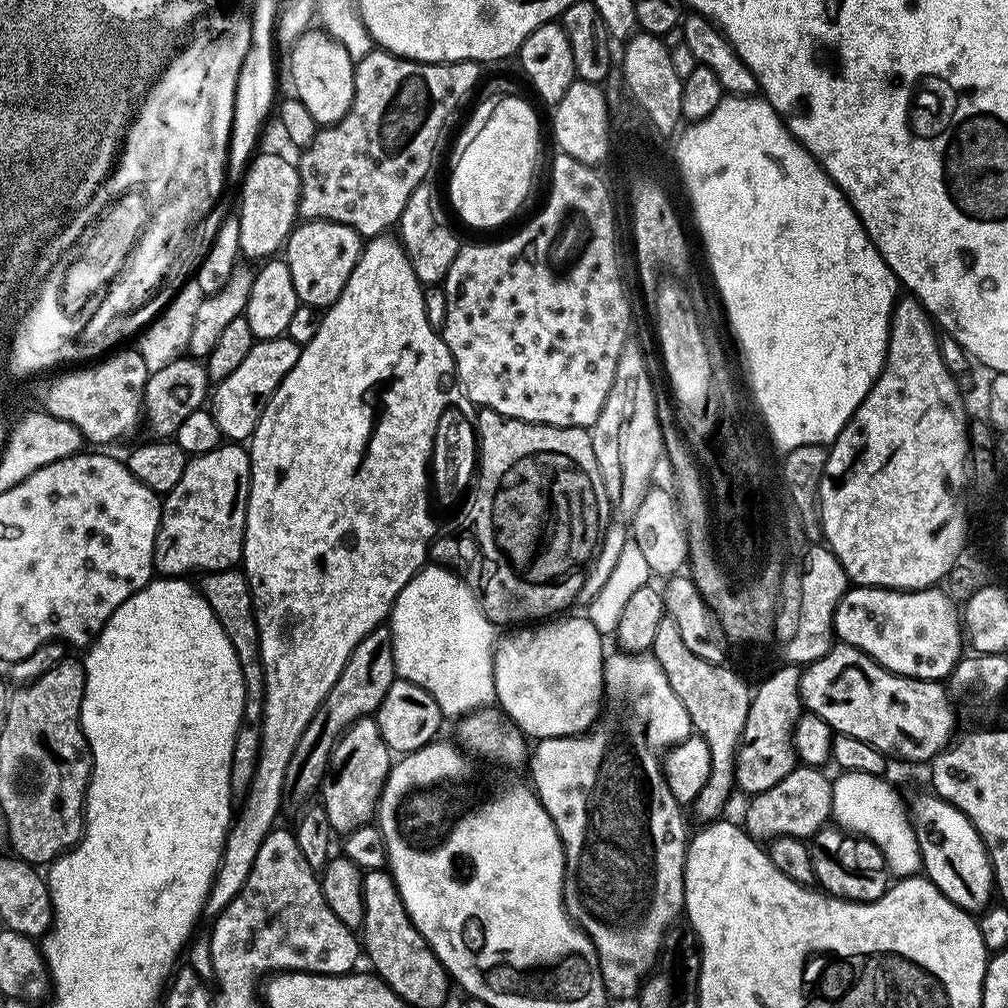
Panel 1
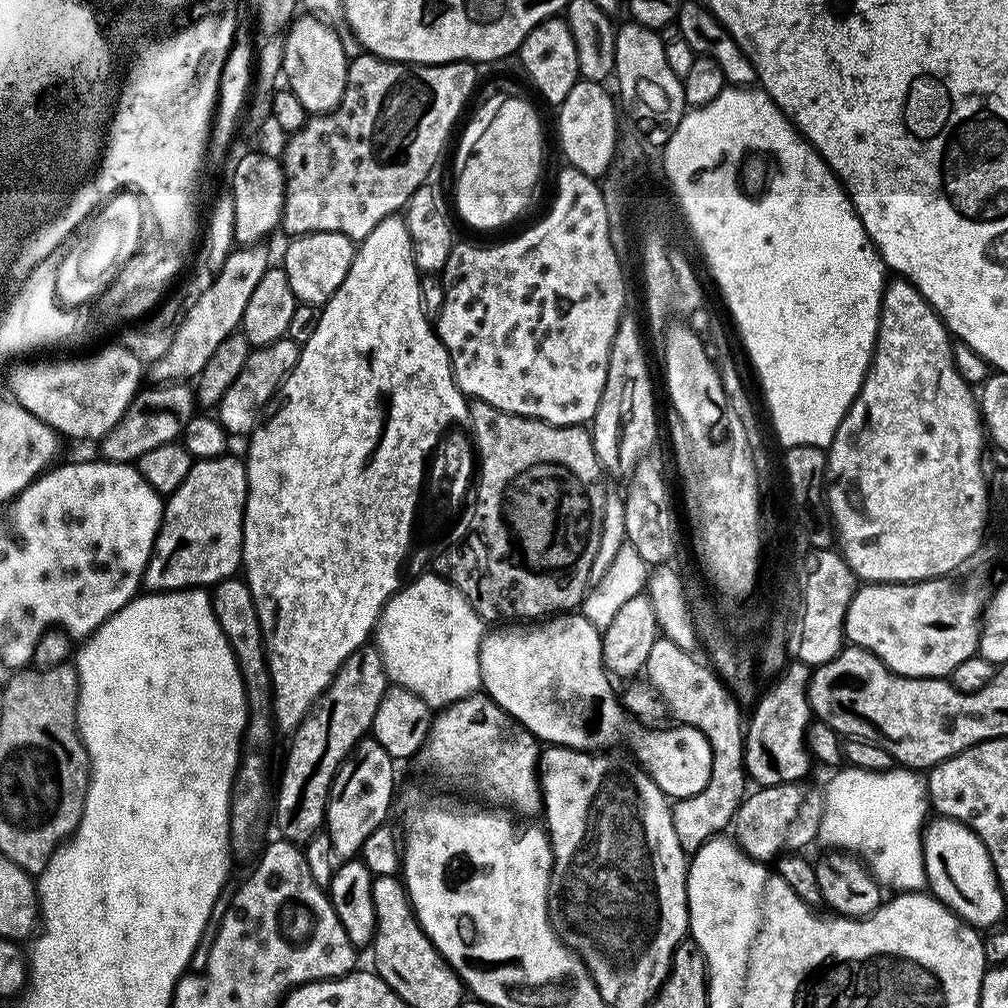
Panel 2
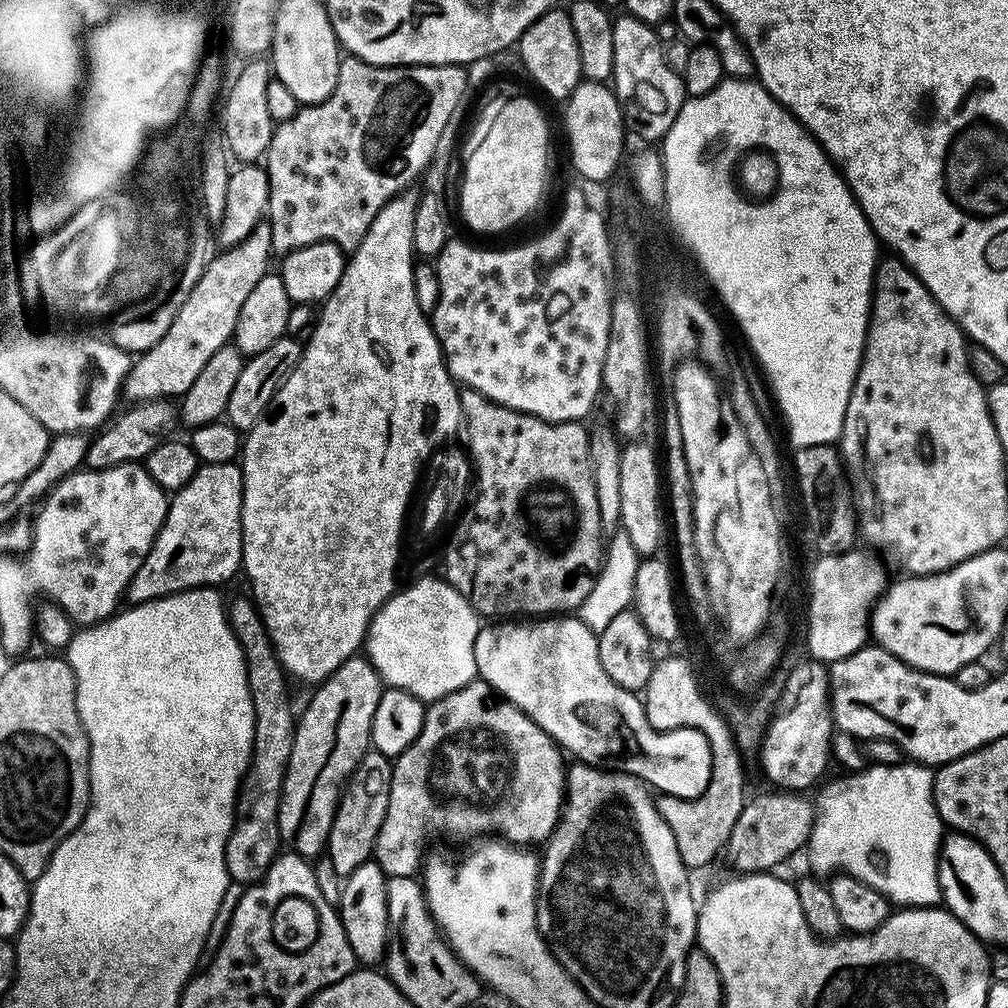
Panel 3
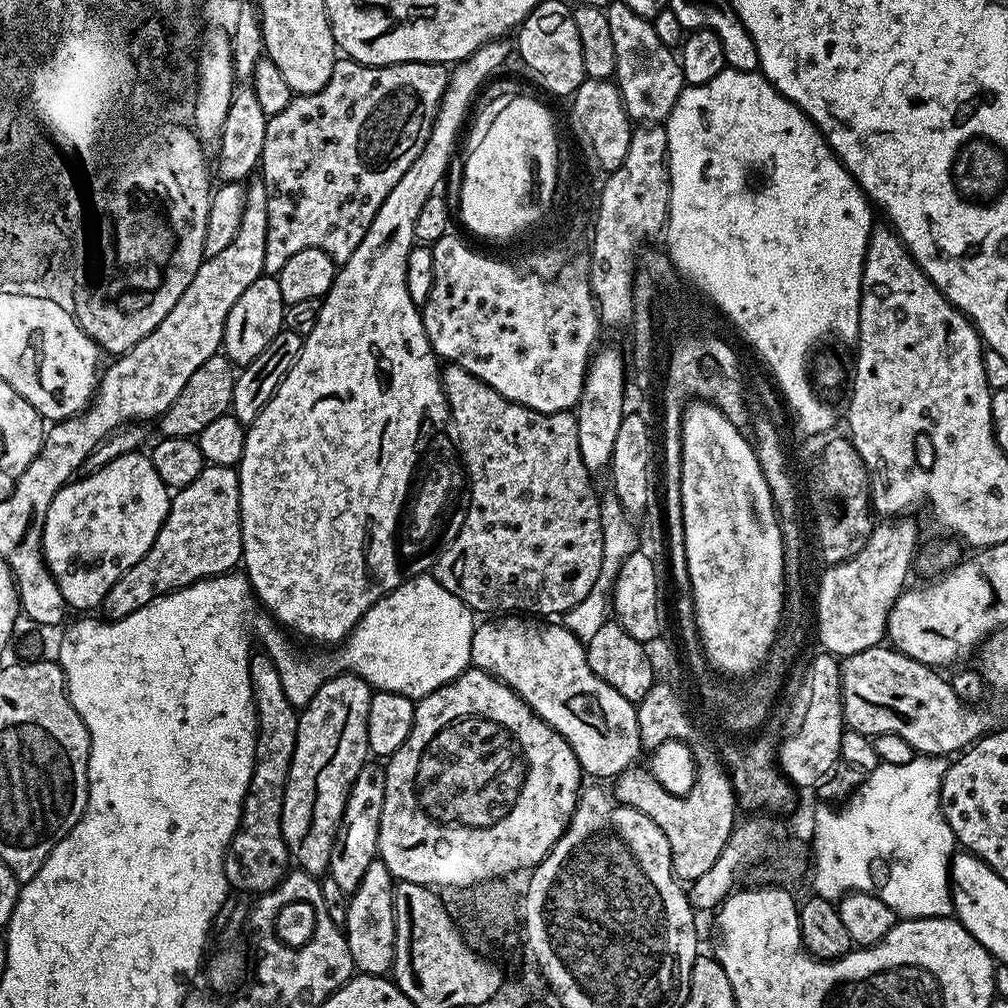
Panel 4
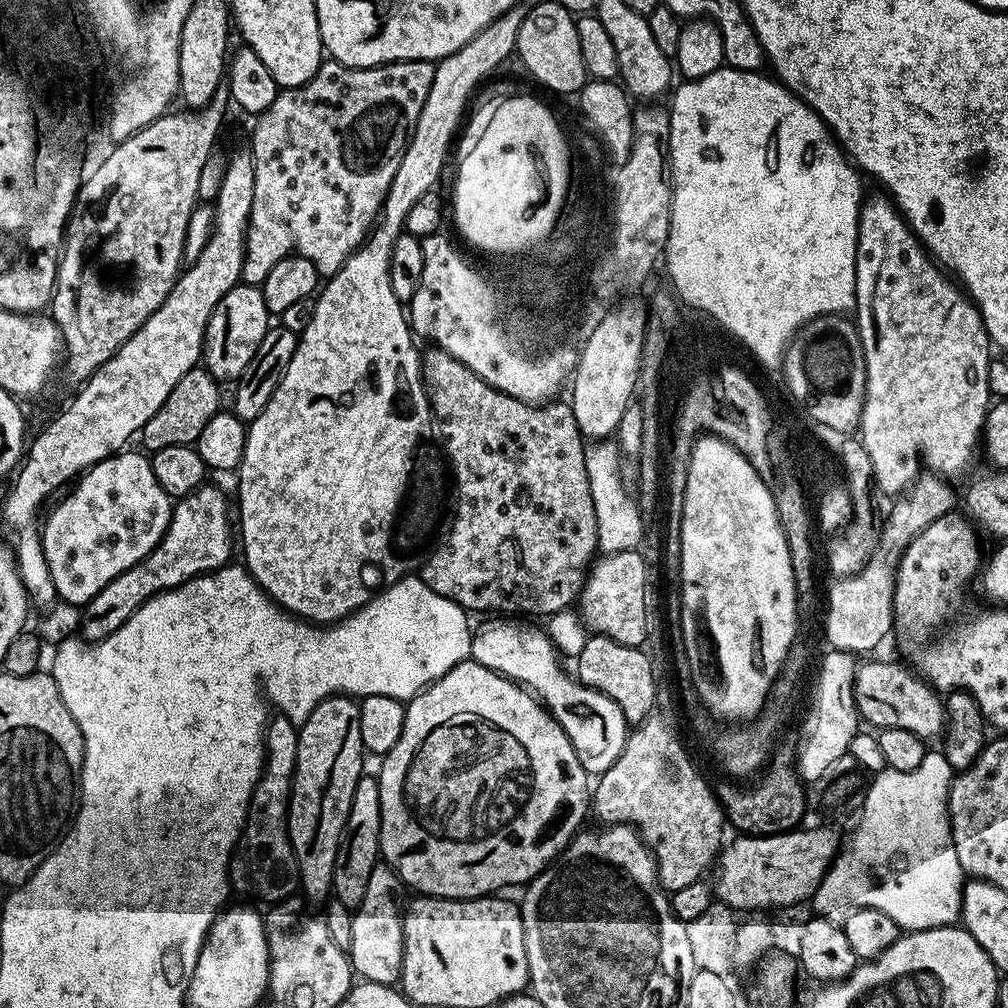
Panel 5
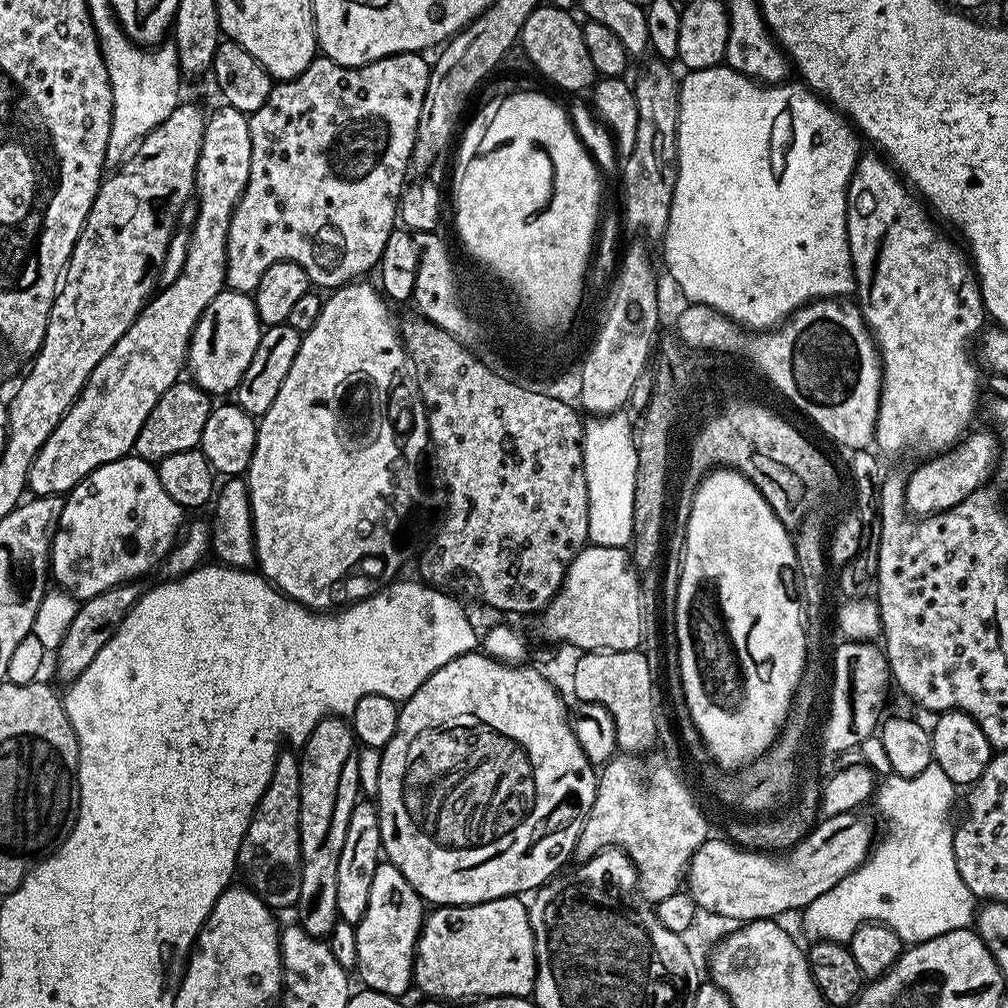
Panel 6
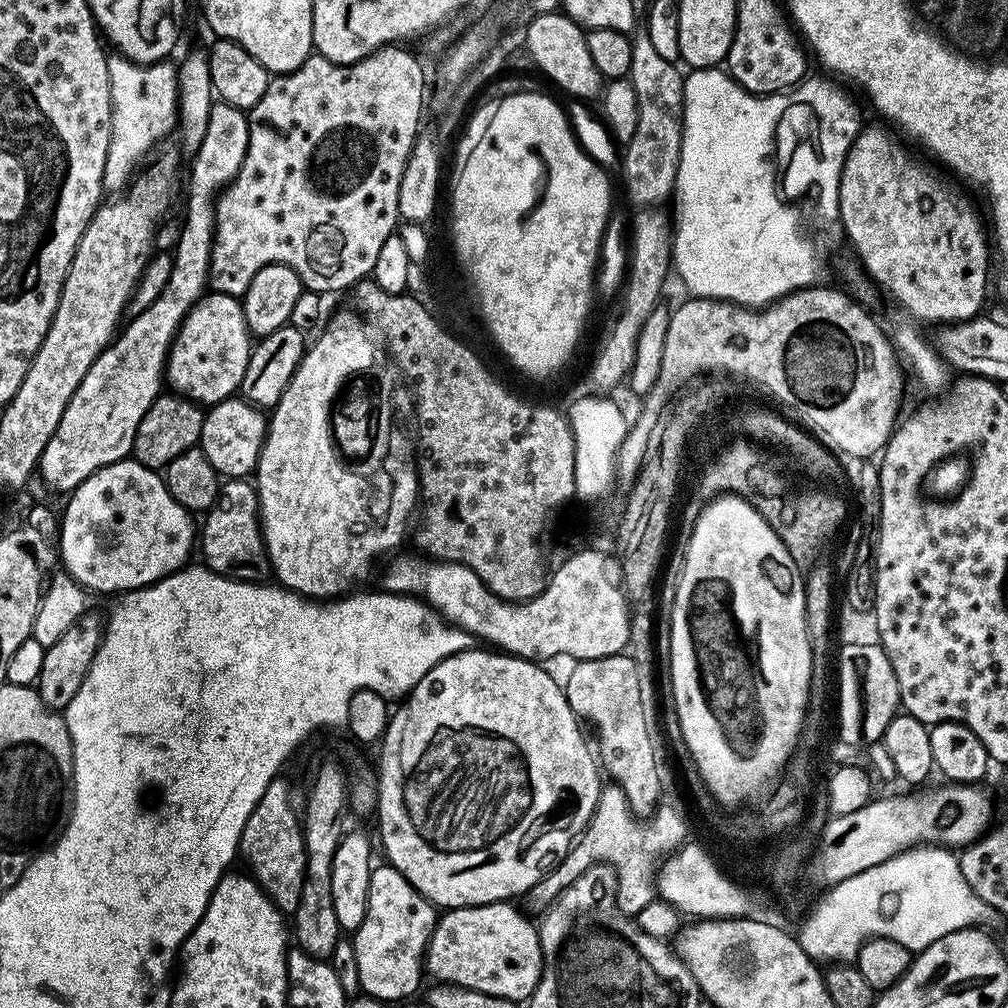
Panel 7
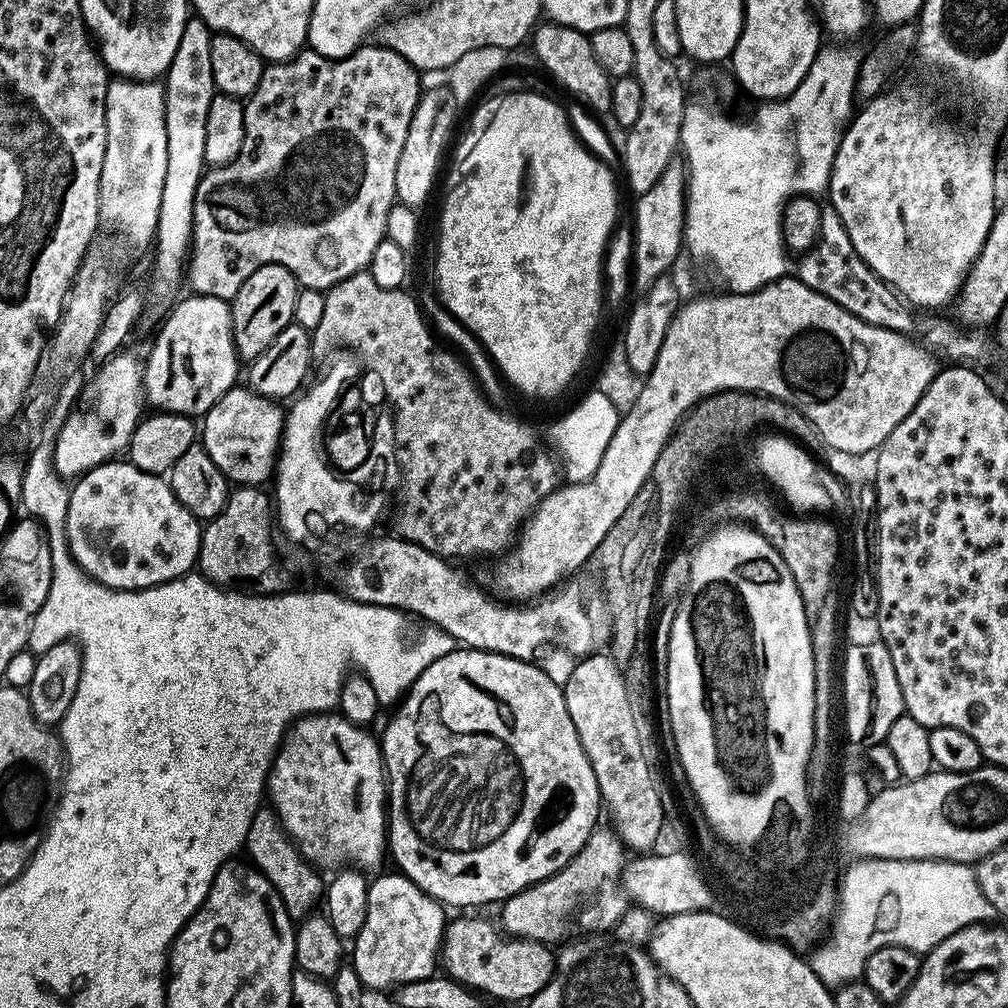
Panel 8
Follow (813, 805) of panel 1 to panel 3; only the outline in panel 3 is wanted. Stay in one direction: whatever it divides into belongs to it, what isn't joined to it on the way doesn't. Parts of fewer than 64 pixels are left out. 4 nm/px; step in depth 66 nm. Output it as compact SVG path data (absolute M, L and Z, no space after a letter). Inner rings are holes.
M772 790L770 794L752 797L745 803L742 814L731 830L725 844L725 855L737 873L771 871L794 852L807 845L812 833L815 807L799 793L788 790Z

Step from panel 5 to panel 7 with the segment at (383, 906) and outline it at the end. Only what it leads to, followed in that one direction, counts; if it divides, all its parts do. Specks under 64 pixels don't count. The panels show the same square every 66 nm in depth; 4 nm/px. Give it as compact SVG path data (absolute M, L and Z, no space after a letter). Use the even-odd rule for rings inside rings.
M373 867L366 918L351 941L358 962L361 993L373 1000L407 1001L417 994L420 975L426 972L426 953L436 928L437 909L397 868Z

